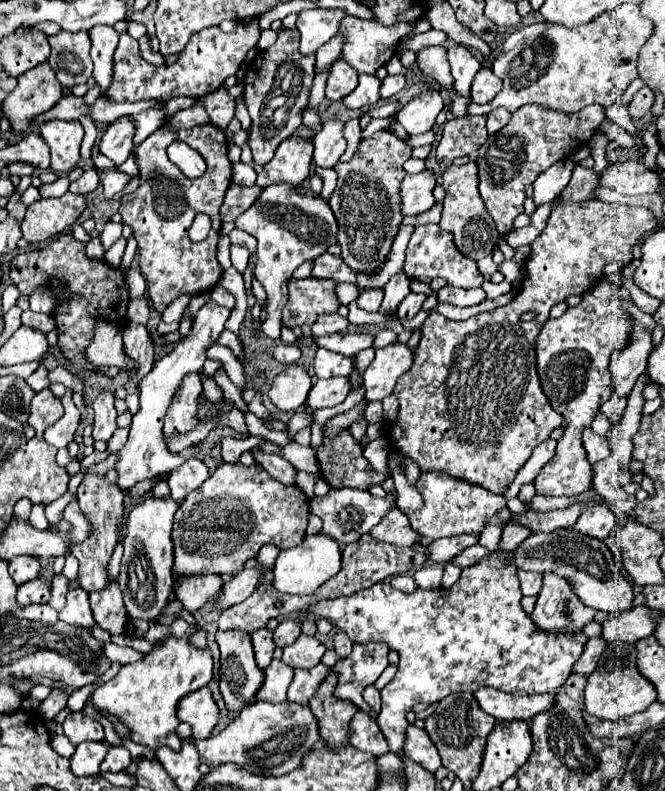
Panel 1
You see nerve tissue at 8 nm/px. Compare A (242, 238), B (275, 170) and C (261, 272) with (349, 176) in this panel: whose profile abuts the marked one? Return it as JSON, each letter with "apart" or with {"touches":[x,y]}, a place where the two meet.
{"A":"apart","B":"apart","C":{"touches":[336,220]}}

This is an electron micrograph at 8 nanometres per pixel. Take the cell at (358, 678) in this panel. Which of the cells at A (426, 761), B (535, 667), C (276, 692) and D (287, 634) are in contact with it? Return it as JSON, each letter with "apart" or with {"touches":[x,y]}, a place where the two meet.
{"A":"apart","B":{"touches":[374,642]},"C":"apart","D":"apart"}

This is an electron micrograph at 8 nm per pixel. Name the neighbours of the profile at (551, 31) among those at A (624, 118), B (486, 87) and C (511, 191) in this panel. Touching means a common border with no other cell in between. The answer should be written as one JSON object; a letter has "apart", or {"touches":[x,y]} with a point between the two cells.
{"A":{"touches":[611,105]},"B":{"touches":[496,94]},"C":{"touches":[557,109]}}

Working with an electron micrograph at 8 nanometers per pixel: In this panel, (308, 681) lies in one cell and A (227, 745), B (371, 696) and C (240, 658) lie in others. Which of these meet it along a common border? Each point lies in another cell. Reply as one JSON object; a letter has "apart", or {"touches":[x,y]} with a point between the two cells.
{"A":{"touches":[296,702]},"B":"apart","C":"apart"}

